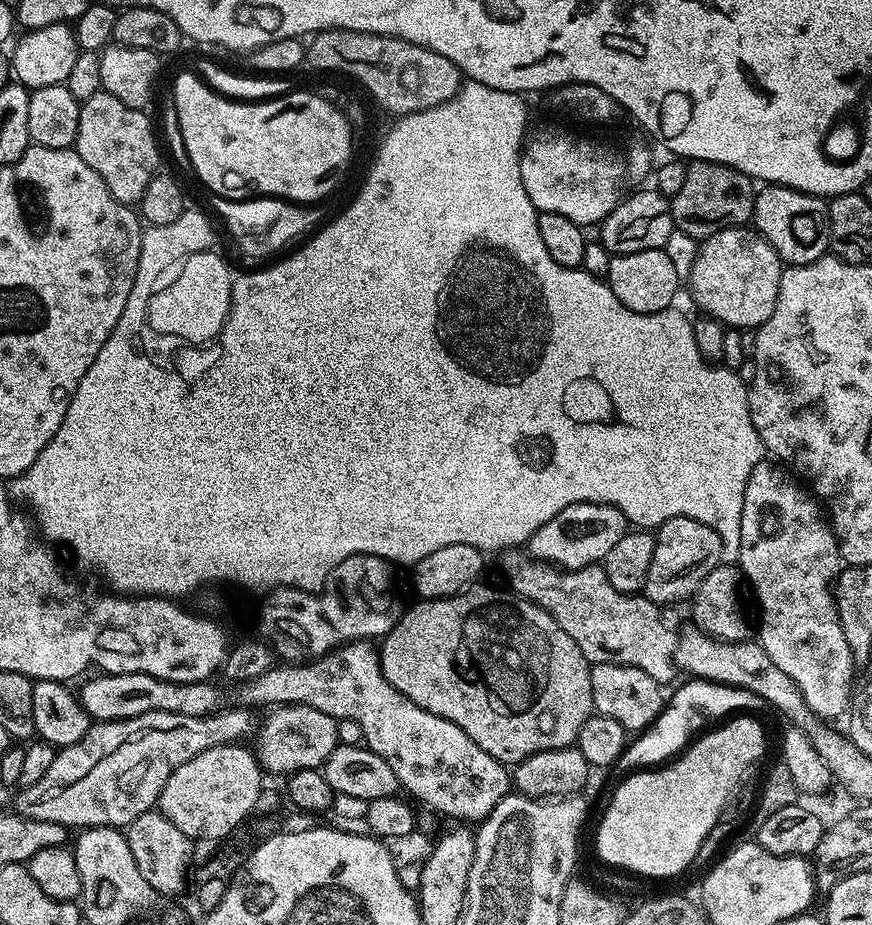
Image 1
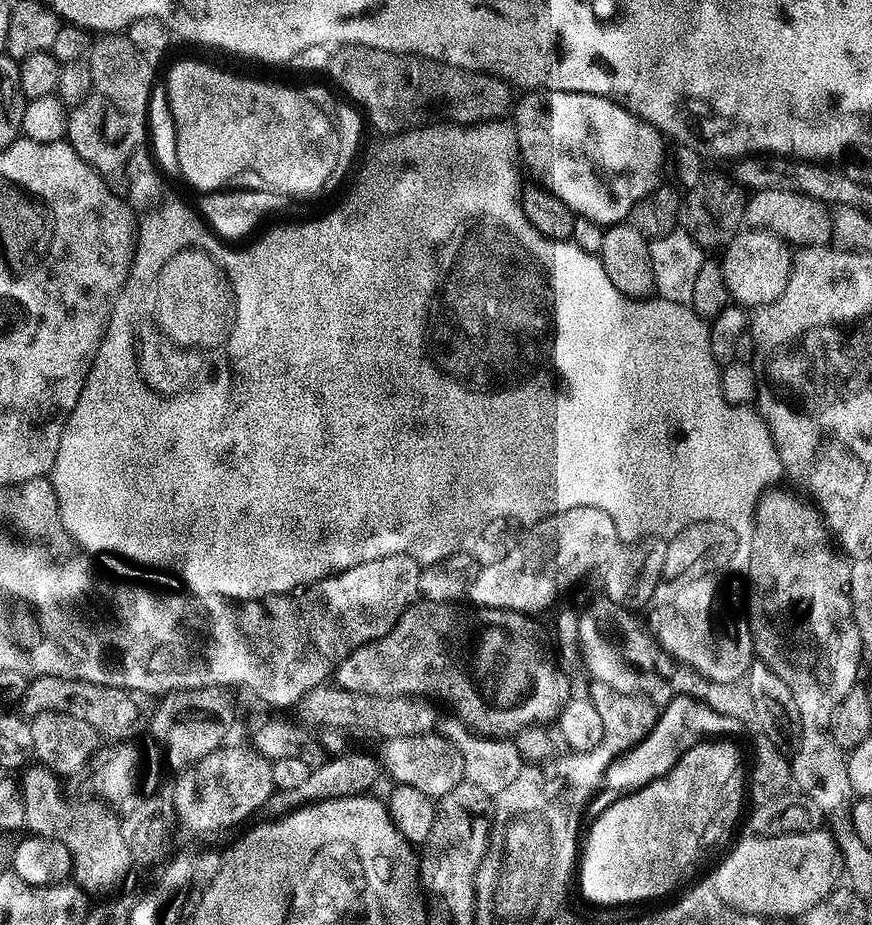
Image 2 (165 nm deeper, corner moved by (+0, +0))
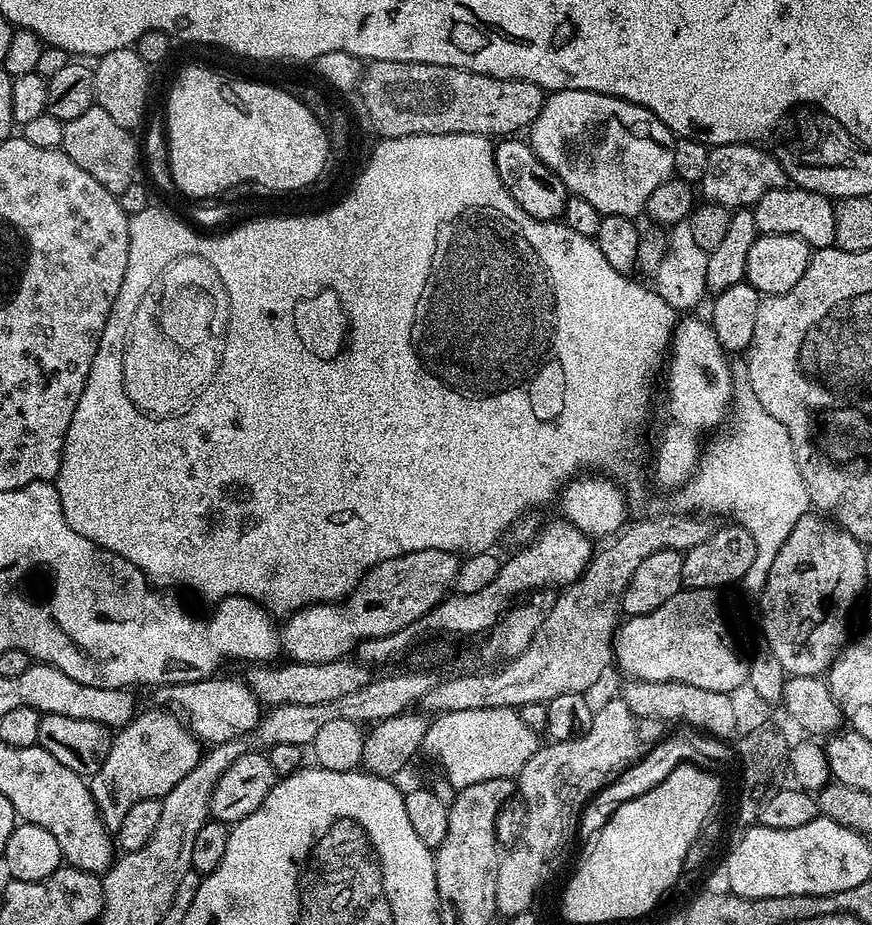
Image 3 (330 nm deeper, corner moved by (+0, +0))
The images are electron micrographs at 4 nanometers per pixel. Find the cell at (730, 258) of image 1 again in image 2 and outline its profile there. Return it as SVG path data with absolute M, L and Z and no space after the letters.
M741 230L728 241L726 247L723 249L722 255L724 255L724 260L721 259L719 265L724 286L728 291L729 297L731 297L739 307L745 310L759 310L763 308L765 304L775 304L776 299L780 297L782 290L786 286L788 275L792 269L794 252L789 245L778 239L778 237L770 235L768 232Z

